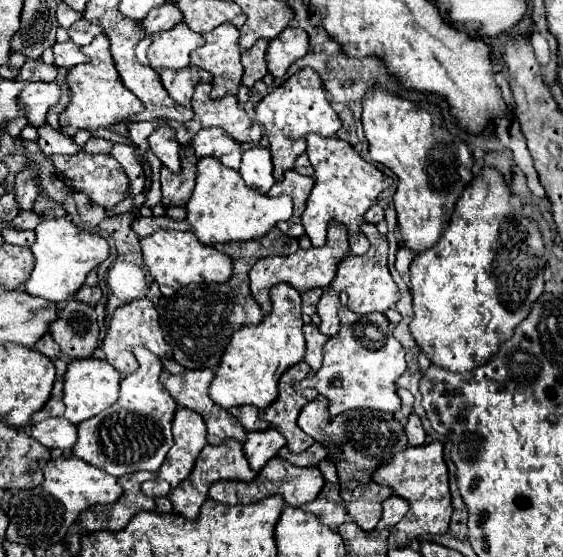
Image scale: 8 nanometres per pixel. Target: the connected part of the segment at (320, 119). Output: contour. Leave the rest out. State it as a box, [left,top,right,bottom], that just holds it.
[256,68,342,180]

